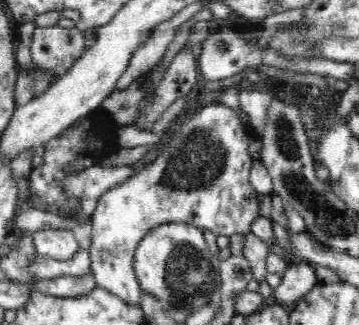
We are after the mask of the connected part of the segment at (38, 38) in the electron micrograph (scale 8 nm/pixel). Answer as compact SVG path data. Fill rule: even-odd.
M37 27L32 36L30 49L33 65L48 71L57 80L71 69L87 48L83 32L76 27Z

